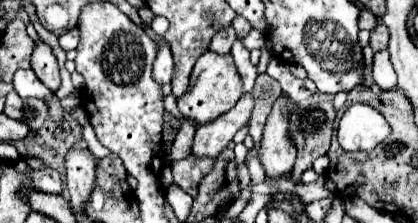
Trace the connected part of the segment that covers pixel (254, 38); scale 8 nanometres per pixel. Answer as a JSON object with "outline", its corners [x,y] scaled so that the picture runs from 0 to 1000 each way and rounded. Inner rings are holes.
{"outline":[[[603,130],[603,139],[593,148],[593,166],[579,175],[584,211],[593,211],[598,229],[603,229],[603,220],[622,220],[622,211],[632,202],[632,184],[636,184],[636,157],[622,148],[622,139],[612,139],[612,130]]]}

